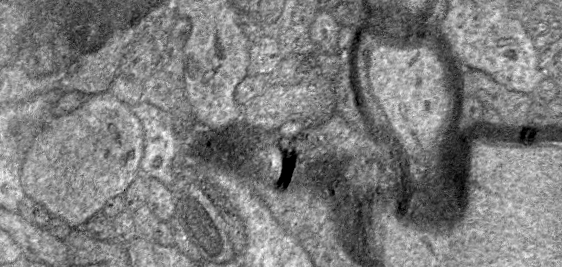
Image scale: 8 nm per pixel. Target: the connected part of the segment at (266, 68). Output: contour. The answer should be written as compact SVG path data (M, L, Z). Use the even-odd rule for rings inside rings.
M264 36L251 43L248 75L268 77L282 59L278 39Z

